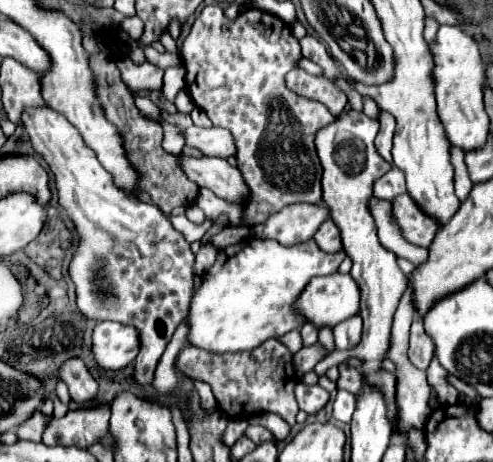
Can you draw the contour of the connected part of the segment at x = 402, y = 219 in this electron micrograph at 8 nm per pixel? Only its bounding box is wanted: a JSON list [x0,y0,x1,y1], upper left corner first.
[393,193,439,247]

